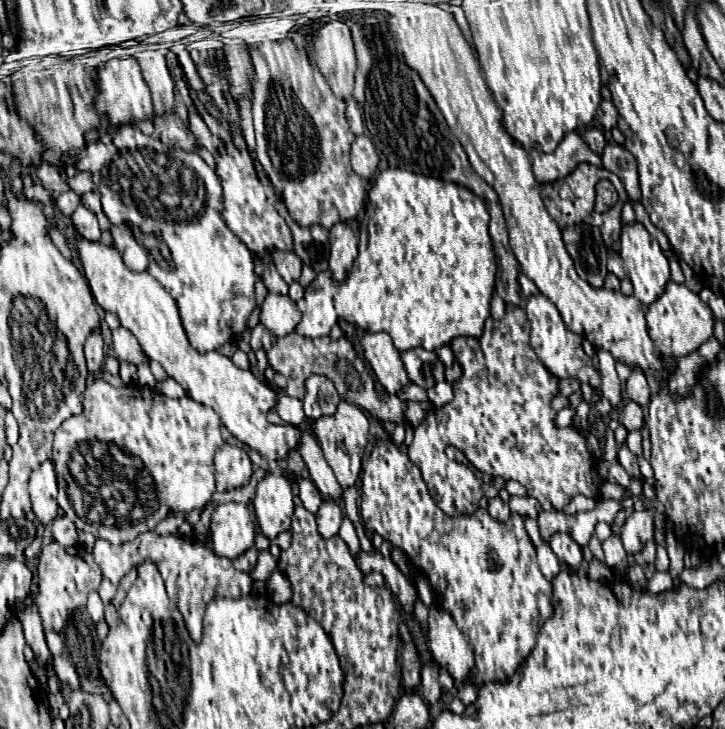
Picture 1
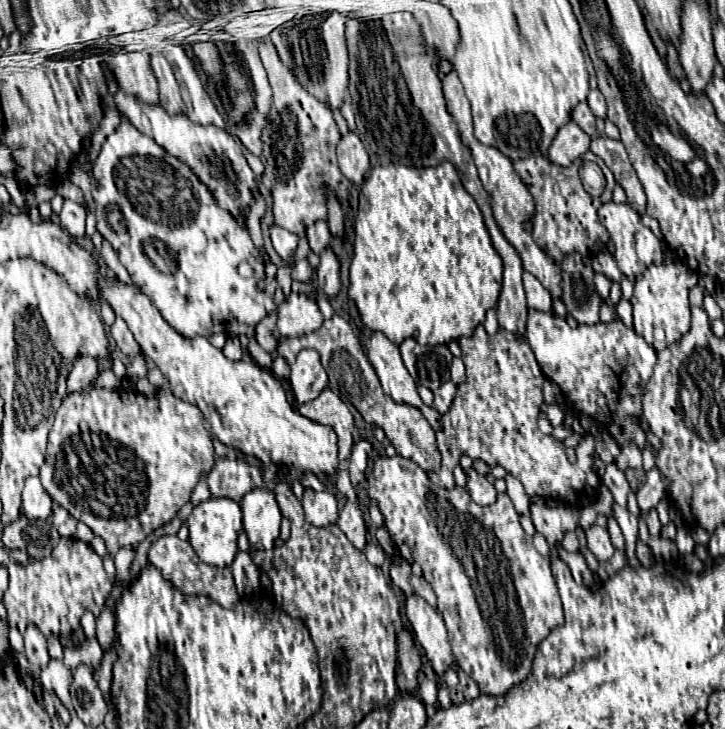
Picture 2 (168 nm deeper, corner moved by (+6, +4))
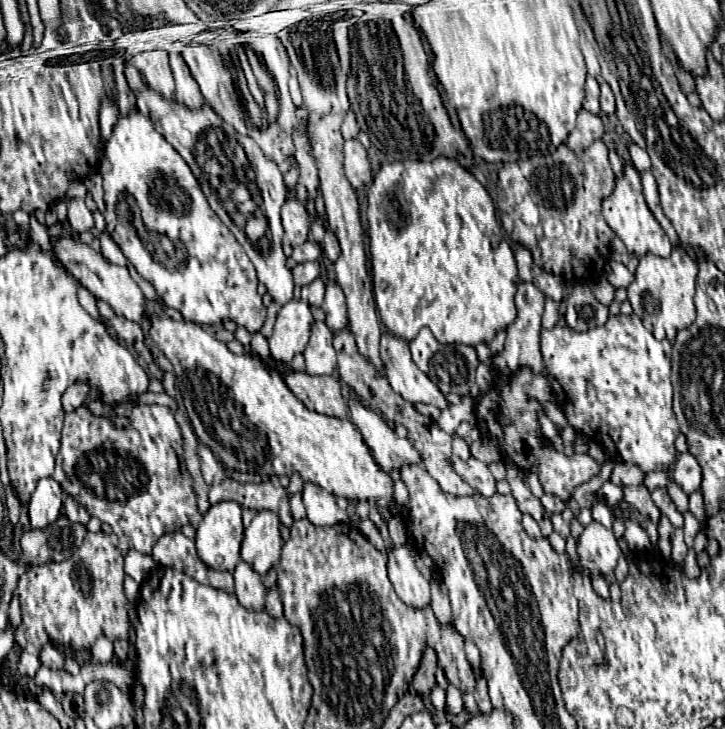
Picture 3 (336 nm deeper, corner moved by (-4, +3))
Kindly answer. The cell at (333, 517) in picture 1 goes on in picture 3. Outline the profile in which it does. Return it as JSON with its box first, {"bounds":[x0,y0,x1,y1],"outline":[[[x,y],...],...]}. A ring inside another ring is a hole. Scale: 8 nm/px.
{"bounds":[303,483,349,525],"outline":[[[315,483],[303,485],[303,503],[307,509],[307,519],[313,525],[335,525],[349,521],[347,511],[337,507],[335,495]]]}

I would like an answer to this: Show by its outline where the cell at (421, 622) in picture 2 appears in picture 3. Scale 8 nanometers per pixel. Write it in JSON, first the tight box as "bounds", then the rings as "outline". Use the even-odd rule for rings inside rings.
{"bounds":[387,547,431,609],"outline":[[[409,547],[387,549],[387,573],[395,587],[397,597],[417,609],[423,609],[431,603],[431,591],[427,579],[415,567],[413,551]]]}

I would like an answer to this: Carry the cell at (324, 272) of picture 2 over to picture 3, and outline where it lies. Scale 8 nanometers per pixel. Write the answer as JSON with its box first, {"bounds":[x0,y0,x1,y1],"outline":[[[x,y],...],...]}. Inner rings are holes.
{"bounds":[321,283,347,333],"outline":[[[329,283],[325,291],[325,301],[321,305],[325,313],[325,323],[331,329],[331,333],[337,333],[347,327],[347,307],[345,307],[345,295],[337,283]]]}

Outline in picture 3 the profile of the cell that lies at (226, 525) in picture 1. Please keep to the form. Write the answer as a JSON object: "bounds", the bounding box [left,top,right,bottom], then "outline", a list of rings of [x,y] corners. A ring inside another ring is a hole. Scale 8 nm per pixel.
{"bounds":[197,501,243,571],"outline":[[[221,501],[217,505],[213,505],[207,515],[203,517],[201,525],[197,527],[197,553],[199,559],[215,569],[215,571],[233,571],[235,565],[241,561],[239,557],[239,547],[241,547],[241,539],[243,539],[243,523],[241,523],[241,507],[235,501]]]}

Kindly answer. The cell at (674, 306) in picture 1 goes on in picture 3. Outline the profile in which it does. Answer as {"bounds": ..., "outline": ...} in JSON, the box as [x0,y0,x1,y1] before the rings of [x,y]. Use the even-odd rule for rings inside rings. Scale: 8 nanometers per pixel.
{"bounds":[627,247,697,341],"outline":[[[675,247],[671,257],[667,257],[667,259],[655,257],[653,253],[645,253],[643,257],[639,257],[639,265],[635,269],[635,279],[627,287],[627,295],[629,295],[629,301],[633,305],[633,313],[642,318],[644,326],[653,333],[656,339],[667,338],[673,341],[678,331],[685,329],[687,325],[691,325],[695,321],[695,317],[697,317],[695,305],[693,305],[695,277],[697,277],[697,263],[681,247]]]}

